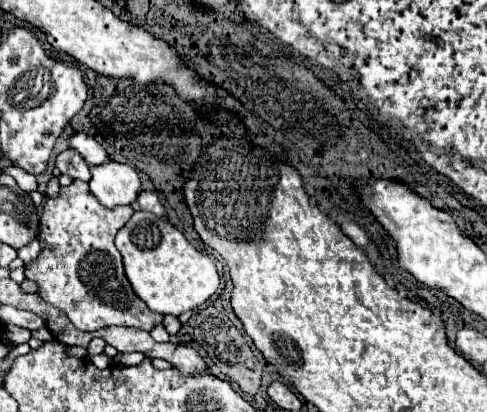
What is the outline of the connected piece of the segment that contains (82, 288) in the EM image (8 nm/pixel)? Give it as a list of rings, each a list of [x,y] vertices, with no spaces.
[[[84,181],[62,187],[60,197],[48,199],[44,205],[40,217],[40,241],[44,249],[40,257],[26,267],[26,277],[38,281],[38,295],[46,303],[62,309],[80,331],[96,331],[110,325],[152,331],[152,327],[164,319],[164,315],[150,311],[132,291],[124,275],[122,257],[114,247],[118,229],[128,223],[132,213],[132,207],[102,207]]]

